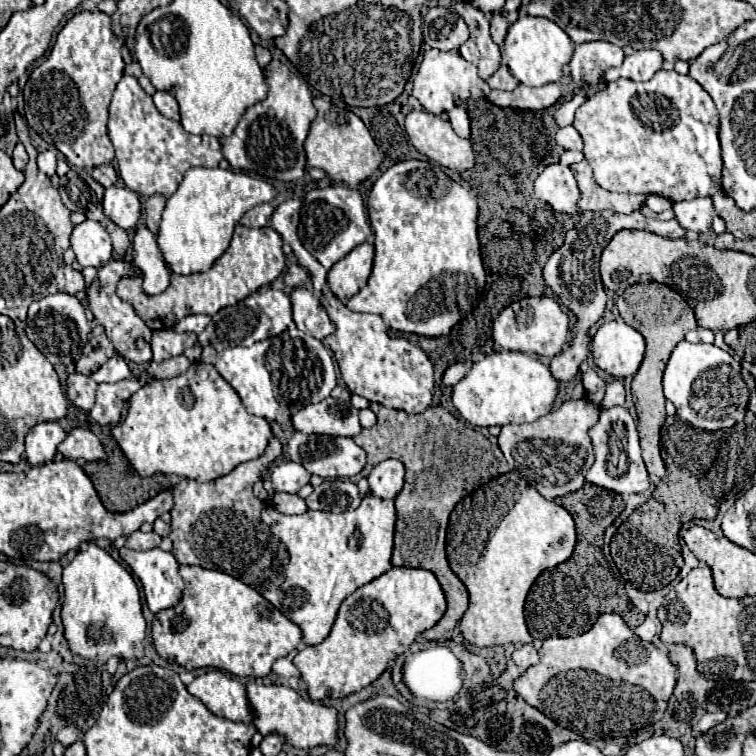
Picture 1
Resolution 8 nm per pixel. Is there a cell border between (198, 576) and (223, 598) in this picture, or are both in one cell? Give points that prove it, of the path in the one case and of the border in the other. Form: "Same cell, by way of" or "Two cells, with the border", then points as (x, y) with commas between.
Same cell, by way of (217, 581)

